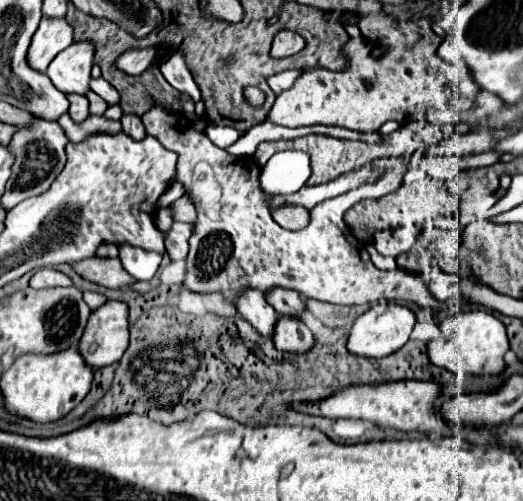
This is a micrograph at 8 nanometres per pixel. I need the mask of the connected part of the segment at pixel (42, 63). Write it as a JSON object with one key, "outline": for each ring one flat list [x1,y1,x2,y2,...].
{"outline":[[45,17,39,23,39,29,33,35,27,59,29,65,37,71,45,71,59,51,73,43,73,29,65,19]]}

